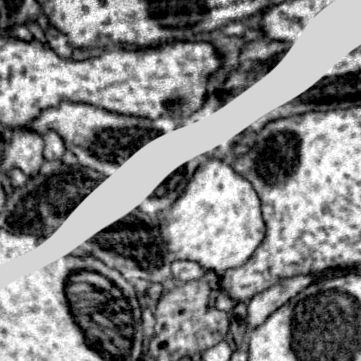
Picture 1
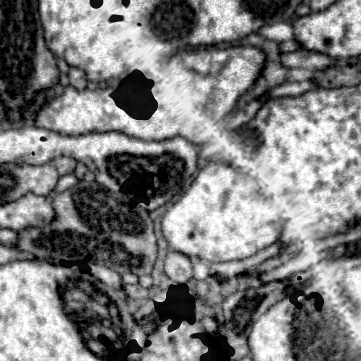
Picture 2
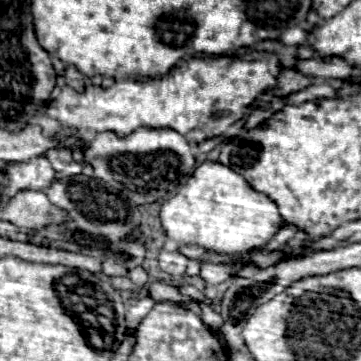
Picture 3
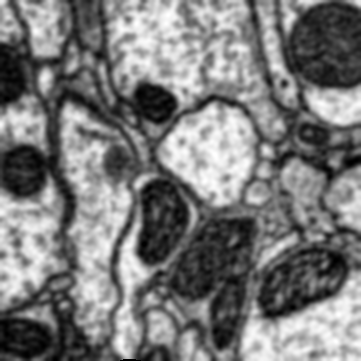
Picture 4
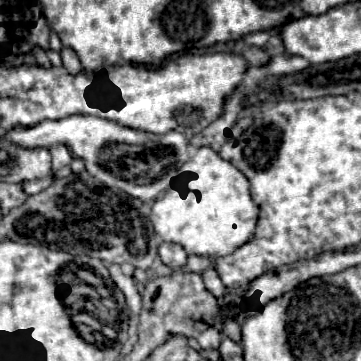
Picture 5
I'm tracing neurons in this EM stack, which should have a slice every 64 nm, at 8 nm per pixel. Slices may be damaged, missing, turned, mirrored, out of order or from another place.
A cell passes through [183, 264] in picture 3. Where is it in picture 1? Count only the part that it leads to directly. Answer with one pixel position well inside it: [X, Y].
[186, 272]

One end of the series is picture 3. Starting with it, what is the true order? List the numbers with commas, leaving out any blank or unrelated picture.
3, 2, 4, 5, 1

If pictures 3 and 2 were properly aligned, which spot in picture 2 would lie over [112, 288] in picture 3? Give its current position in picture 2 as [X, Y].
[117, 295]

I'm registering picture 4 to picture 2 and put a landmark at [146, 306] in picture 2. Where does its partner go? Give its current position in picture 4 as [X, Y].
[296, 227]

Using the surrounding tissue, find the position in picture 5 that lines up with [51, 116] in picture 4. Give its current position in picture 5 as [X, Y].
[237, 47]

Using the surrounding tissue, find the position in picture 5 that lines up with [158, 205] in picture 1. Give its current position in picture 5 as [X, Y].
[143, 187]

